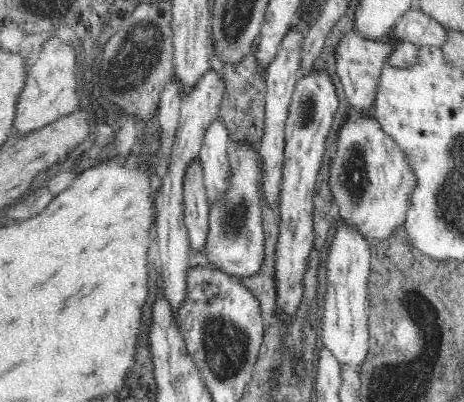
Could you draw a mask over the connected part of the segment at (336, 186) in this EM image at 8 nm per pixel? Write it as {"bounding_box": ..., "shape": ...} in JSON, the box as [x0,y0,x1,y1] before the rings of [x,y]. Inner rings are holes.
{"bounding_box":[329,112,415,242],"shape":[[[348,112],[345,124],[339,130],[337,150],[334,160],[329,164],[329,185],[334,202],[338,204],[338,222],[357,229],[369,242],[385,241],[393,236],[395,230],[401,229],[405,222],[409,197],[415,186],[415,175],[406,154],[397,147],[397,143],[385,134],[373,112],[365,115]]]}

